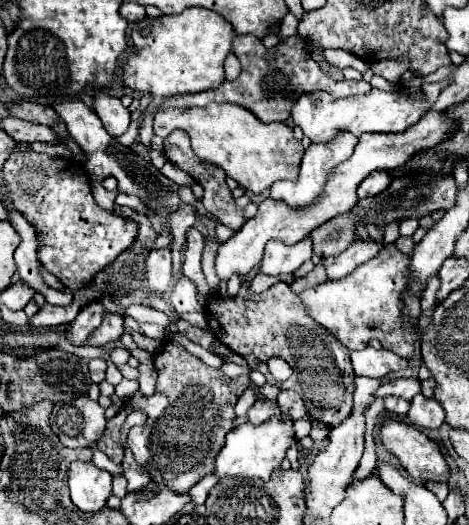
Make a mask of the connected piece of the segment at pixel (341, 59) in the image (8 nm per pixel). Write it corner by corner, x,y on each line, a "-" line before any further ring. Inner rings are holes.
323,49
323,57
325,61
331,65
331,67
337,67
337,69
347,69
347,67
353,67
361,73
365,73
369,69
369,63
359,59
357,55
349,53
349,51
343,51
343,49

